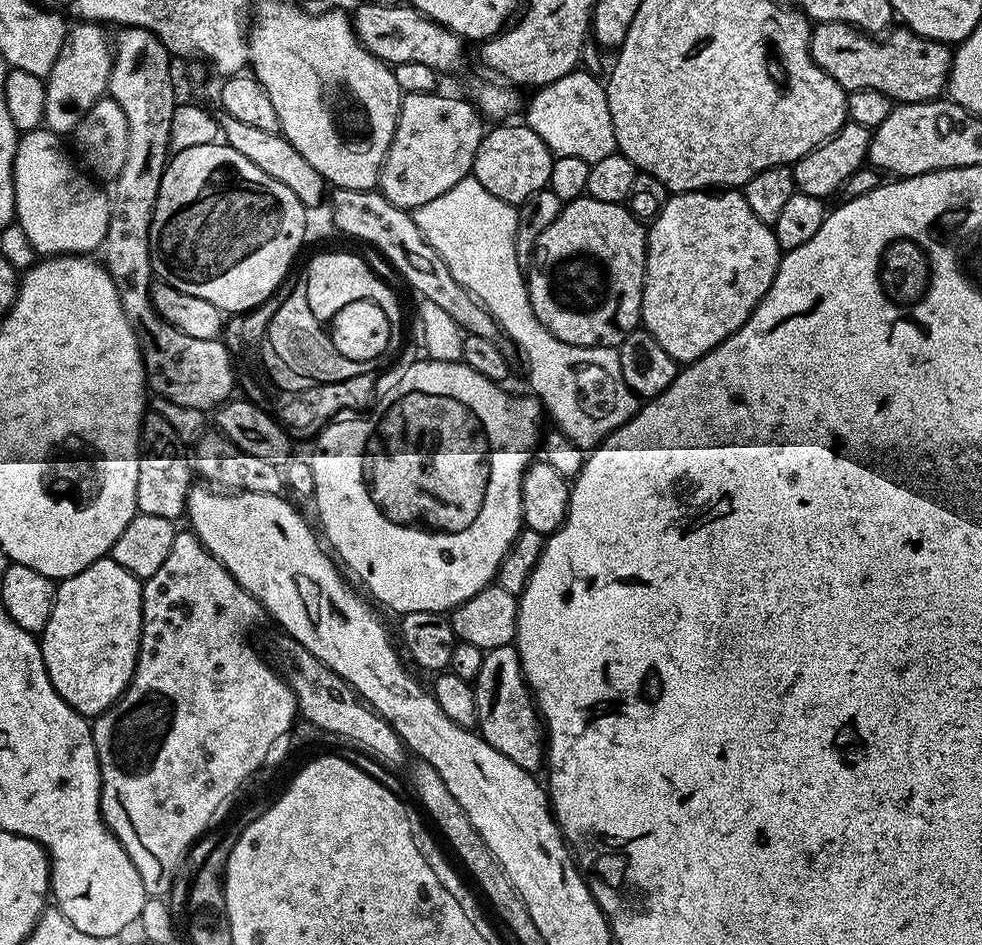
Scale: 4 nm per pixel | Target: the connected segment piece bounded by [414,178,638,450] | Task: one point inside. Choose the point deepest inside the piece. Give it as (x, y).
(582, 388)

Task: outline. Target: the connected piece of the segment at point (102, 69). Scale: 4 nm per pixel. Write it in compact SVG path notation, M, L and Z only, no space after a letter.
M76 22L69 27L64 36L62 50L58 50L58 59L54 62L54 70L45 79L46 110L43 127L64 138L75 133L81 118L107 93L108 79L112 73L112 57L114 55L110 36L99 24Z

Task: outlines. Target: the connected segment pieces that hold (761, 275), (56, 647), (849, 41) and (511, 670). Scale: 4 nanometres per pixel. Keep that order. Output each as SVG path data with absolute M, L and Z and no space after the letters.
M701 190L669 195L666 206L656 215L655 220L651 221L646 235L648 261L644 263L644 293L640 307L642 327L645 332L652 335L654 342L658 342L658 346L662 346L662 350L666 350L666 354L670 354L670 358L674 358L677 365L680 366L687 366L694 360L701 360L707 352L714 350L726 338L733 336L748 321L758 301L770 290L782 255L780 244L776 241L775 231L756 217L754 210L750 210L744 195L736 190Z
M105 558L59 581L54 610L39 637L54 690L85 718L101 716L128 688L140 653L142 581Z
M817 23L812 28L810 50L814 62L849 94L881 92L893 102L913 104L937 99L947 89L953 53L949 45L922 38L903 26L889 31L886 39L885 44L879 44L879 39L850 24Z
M512 644L489 648L484 653L482 670L474 681L476 690L476 722L478 735L498 754L506 754L510 762L518 762L530 773L546 760L546 728L537 709L534 693L524 681L520 656Z

